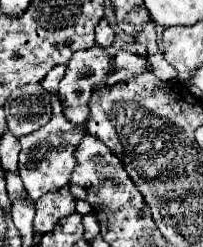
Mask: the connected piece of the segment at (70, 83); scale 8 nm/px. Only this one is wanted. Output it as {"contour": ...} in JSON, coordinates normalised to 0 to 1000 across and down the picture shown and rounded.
{"contour":[[[488,182],[409,198],[330,255],[330,296],[291,352],[310,457],[350,506],[419,514],[438,474],[438,393],[547,296],[547,239]]]}

